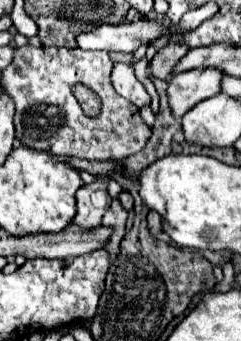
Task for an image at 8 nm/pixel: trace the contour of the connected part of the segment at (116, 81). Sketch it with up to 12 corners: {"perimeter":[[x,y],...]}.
{"perimeter":[[114,64],[112,84],[120,96],[142,108],[150,104],[132,64]]}

